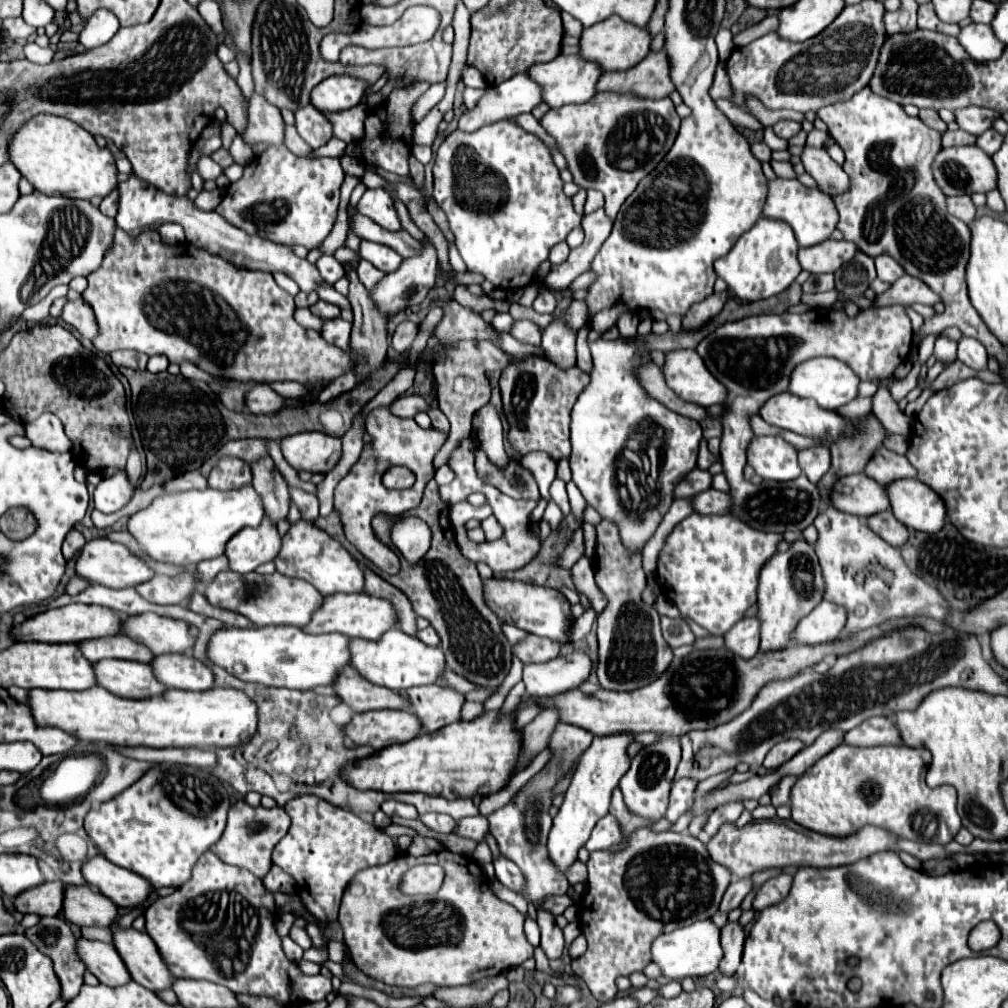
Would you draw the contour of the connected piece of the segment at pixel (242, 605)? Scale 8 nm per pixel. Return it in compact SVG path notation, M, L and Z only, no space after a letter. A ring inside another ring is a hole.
M222 571L214 577L214 581L208 587L204 589L204 595L212 605L240 613L248 617L256 627L266 627L266 625L306 627L312 615L322 607L322 601L324 601L324 597L310 583L302 579L286 577L282 573L260 575L252 571L246 575L236 575L230 571Z

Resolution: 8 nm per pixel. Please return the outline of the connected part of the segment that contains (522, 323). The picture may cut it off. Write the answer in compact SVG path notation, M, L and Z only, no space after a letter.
M520 319L520 321L514 321L512 329L510 329L510 335L520 341L520 343L526 343L526 345L540 345L540 327L528 319Z

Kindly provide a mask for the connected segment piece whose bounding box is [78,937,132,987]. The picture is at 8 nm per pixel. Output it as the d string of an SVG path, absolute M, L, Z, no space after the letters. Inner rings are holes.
M82 937L78 941L78 951L82 953L82 961L86 961L86 967L98 977L100 983L108 987L120 987L132 981L114 945L102 945L100 941L86 941Z

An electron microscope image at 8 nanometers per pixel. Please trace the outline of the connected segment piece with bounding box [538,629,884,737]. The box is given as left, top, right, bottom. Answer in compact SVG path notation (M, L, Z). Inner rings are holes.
M868 629L862 637L854 637L854 641L836 643L822 643L822 645L788 645L778 651L758 651L752 659L742 659L740 655L722 649L706 649L706 651L692 651L682 659L674 659L670 667L650 685L618 693L598 689L592 695L586 695L578 689L560 693L552 699L538 699L546 701L548 707L556 707L560 711L562 723L578 725L592 735L616 735L616 733L640 733L640 731L654 731L654 733L670 733L682 737L694 729L714 729L726 721L732 721L738 713L746 711L754 697L758 695L760 687L766 681L792 677L798 671L804 671L818 663L824 655L846 653L846 649L854 649L854 645L862 645L866 637L878 637L884 629Z

